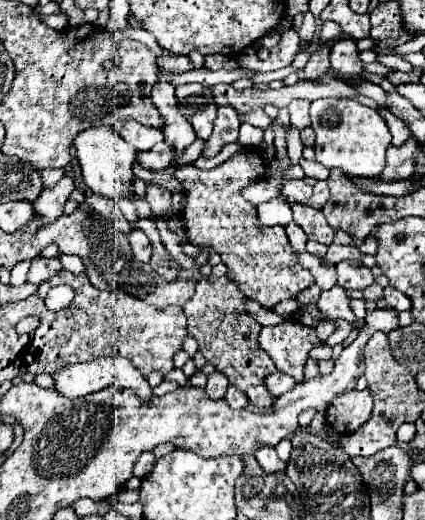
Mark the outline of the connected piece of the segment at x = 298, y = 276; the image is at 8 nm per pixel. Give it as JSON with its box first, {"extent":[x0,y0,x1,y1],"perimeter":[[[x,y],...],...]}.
{"extent":[174,151,314,309],"perimeter":[[[240,151],[214,169],[180,167],[174,177],[186,193],[186,209],[182,213],[186,235],[192,245],[212,247],[228,267],[228,277],[238,283],[246,297],[258,301],[266,309],[274,309],[284,299],[294,299],[300,291],[314,285],[312,273],[296,263],[296,251],[288,243],[284,227],[262,227],[256,207],[242,197],[242,189],[260,181],[266,173],[266,161],[252,151]]]}

